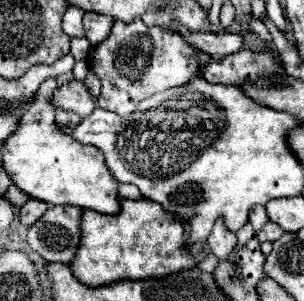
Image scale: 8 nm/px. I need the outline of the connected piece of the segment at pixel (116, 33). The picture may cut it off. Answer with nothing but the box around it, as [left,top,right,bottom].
[87,18,199,116]

